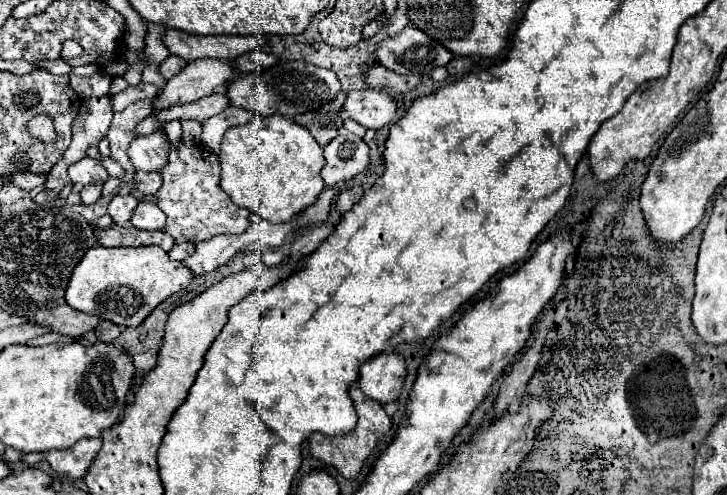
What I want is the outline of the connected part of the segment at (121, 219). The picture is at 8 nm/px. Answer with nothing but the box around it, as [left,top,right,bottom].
[108,194,138,226]

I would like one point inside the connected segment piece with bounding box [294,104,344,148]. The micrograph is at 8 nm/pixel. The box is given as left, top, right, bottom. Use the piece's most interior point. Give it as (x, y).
(324, 124)

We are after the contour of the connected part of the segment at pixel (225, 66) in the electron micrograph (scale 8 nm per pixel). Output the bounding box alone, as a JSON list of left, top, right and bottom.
[154,58,236,108]

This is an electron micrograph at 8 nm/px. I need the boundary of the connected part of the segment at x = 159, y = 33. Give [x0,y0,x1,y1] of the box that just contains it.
[144,22,170,64]

